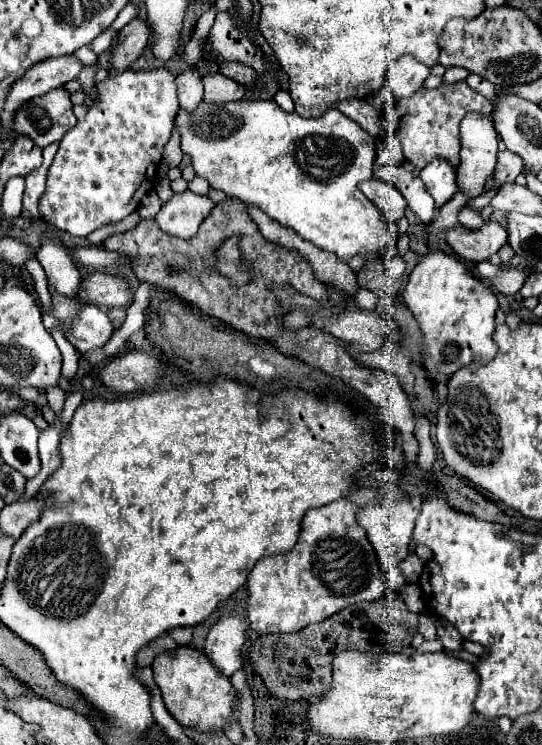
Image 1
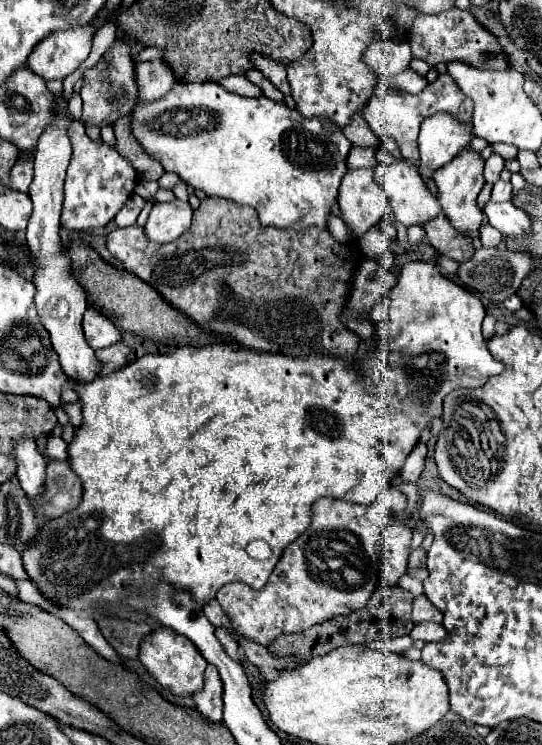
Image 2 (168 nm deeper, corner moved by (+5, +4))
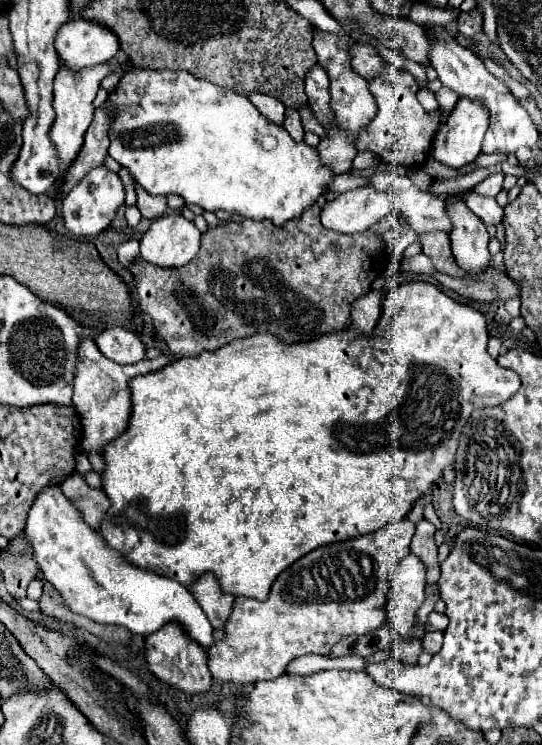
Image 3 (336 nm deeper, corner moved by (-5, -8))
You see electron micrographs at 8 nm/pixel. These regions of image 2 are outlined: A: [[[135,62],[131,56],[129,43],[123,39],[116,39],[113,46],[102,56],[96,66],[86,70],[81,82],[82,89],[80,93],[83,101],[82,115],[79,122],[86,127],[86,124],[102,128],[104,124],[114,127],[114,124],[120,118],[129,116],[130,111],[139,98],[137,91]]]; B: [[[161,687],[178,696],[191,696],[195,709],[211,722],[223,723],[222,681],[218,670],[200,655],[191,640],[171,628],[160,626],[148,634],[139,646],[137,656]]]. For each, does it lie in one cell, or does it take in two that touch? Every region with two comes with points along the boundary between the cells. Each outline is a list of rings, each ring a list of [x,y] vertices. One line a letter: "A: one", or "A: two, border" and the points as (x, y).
A: one
B: two, border (207, 664), (204, 671), (203, 686), (199, 691), (195, 691), (190, 695)

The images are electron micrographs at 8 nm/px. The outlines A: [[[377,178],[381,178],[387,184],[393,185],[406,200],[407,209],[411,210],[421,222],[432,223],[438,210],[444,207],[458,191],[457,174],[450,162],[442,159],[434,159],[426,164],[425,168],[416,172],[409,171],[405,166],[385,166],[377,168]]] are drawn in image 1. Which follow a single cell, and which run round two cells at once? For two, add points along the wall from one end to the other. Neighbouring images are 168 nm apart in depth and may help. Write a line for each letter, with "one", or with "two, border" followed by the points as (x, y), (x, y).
A: two, border (417, 172), (417, 176), (424, 184), (437, 211)

